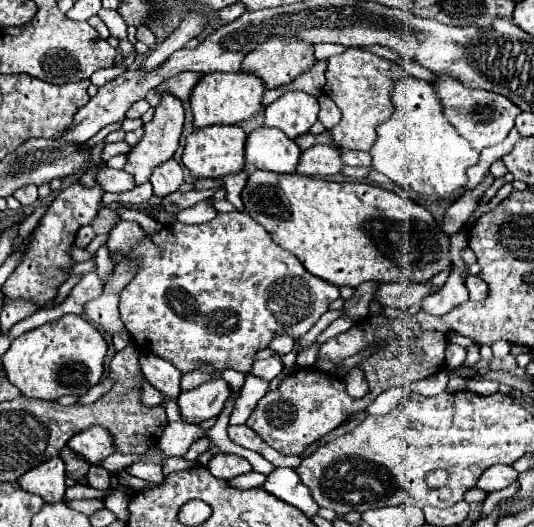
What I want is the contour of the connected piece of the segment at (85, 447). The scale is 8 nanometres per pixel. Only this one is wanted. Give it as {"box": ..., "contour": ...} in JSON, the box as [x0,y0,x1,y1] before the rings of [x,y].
{"box":[68,427,116,463],"contour":[[[90,427],[84,433],[74,435],[68,441],[68,447],[72,451],[82,453],[86,459],[90,459],[94,463],[106,459],[108,455],[112,455],[116,451],[112,435],[104,427]]]}

